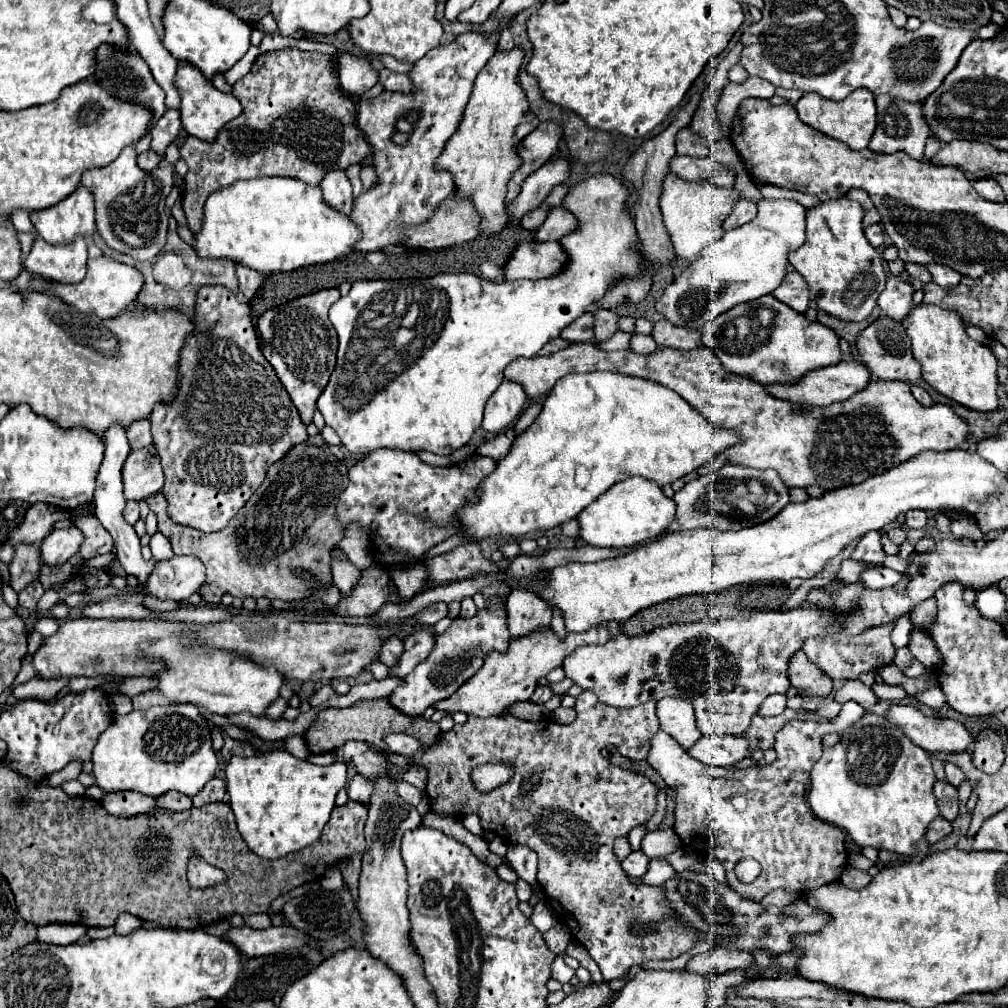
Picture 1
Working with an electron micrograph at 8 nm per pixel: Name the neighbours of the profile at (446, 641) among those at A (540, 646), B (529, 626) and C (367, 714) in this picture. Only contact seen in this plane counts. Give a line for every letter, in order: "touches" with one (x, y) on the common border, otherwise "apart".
A: touches (477, 671)
B: touches (506, 621)
C: touches (401, 711)

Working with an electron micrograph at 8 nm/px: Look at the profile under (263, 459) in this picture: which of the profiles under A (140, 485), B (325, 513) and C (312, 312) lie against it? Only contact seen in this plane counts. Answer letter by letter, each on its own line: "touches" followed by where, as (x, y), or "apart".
A: touches (161, 465)
B: touches (238, 510)
C: touches (277, 375)

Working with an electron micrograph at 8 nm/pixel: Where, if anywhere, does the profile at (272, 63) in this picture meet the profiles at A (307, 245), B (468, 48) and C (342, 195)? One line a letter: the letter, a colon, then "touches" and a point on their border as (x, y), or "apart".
A: touches (247, 179)
B: touches (361, 131)
C: touches (327, 172)

